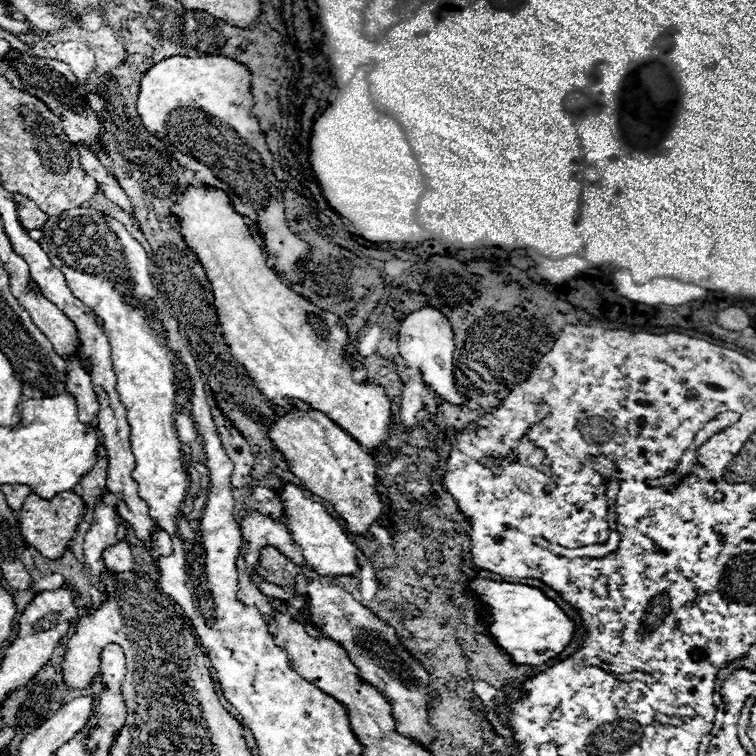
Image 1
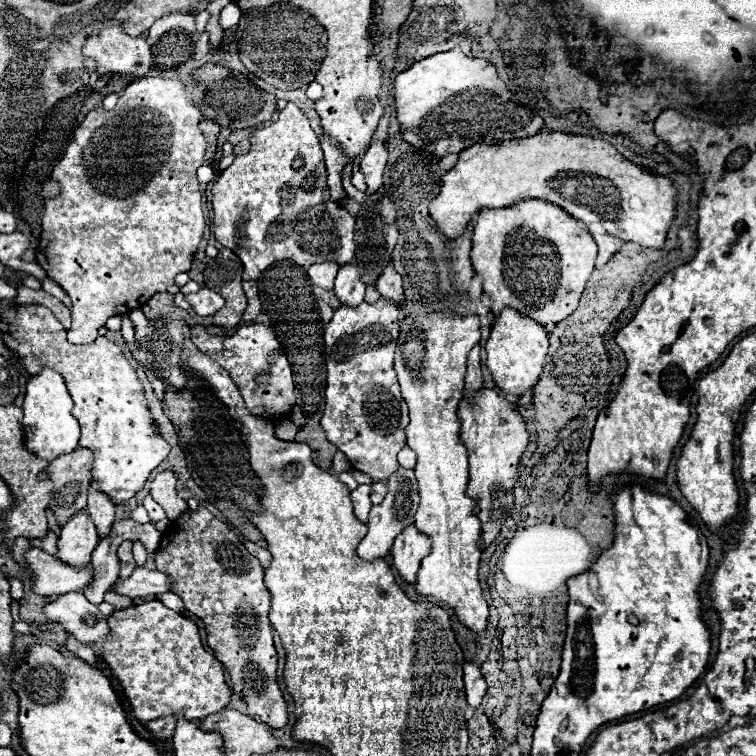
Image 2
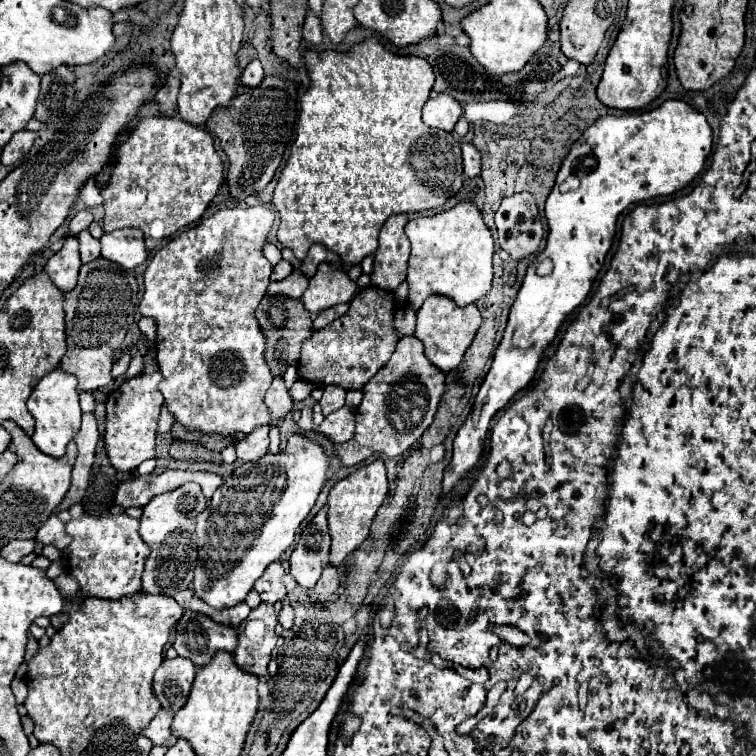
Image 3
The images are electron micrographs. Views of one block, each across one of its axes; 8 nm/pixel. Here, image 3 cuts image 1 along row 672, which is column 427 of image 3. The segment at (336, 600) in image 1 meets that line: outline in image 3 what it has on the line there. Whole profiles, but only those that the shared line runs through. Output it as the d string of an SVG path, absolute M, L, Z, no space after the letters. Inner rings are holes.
M406 336L398 342L392 358L380 372L368 380L364 386L364 400L356 410L356 430L354 438L336 444L334 452L340 458L342 466L354 466L368 460L368 450L384 454L384 456L400 456L404 454L426 428L434 422L434 414L444 394L444 372L440 372L426 356L422 342L414 336Z

